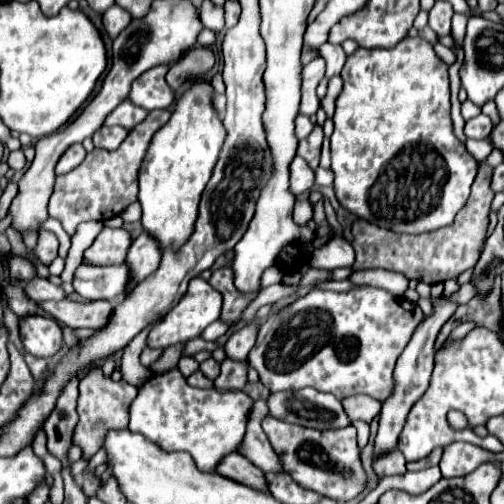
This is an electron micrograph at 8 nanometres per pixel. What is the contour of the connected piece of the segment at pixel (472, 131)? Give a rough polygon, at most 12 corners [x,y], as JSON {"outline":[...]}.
{"outline":[[483,113],[465,123],[465,135],[487,139],[493,129]]}

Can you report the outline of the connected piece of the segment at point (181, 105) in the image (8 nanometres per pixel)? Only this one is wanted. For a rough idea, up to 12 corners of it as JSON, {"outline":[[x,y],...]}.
{"outline":[[205,79],[139,169],[143,229],[191,237],[227,131]]}

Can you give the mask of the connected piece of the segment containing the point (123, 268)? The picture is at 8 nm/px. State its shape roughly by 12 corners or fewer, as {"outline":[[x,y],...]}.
{"outline":[[127,263],[79,265],[73,287],[87,301],[127,289]]}

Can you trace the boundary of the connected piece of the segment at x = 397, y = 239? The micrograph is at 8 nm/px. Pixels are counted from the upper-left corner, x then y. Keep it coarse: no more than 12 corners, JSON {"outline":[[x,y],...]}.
{"outline":[[479,165],[451,227],[399,235],[353,223],[355,271],[383,267],[429,285],[479,259],[493,201]]}

